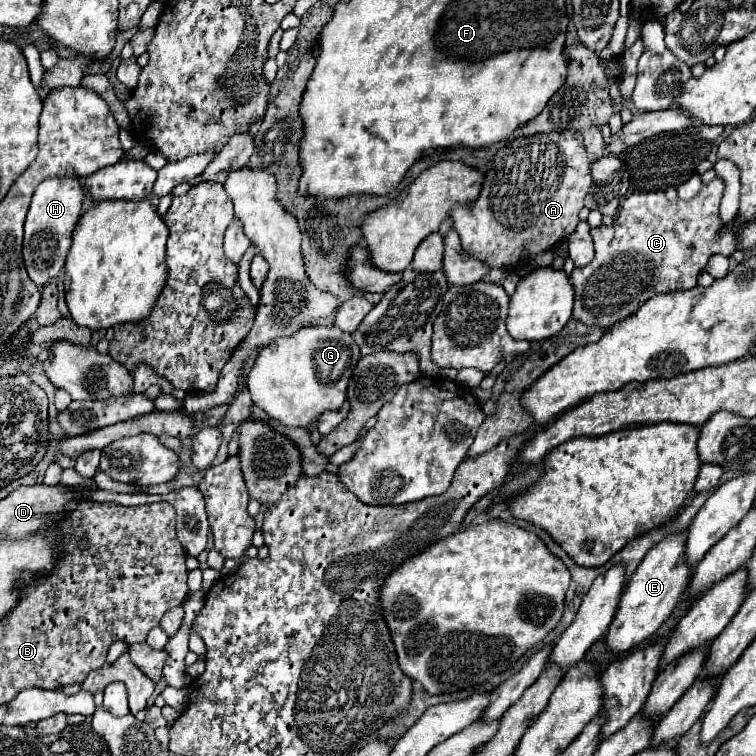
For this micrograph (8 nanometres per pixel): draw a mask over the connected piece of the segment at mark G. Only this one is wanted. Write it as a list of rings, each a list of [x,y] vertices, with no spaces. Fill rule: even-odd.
[[[309,325],[295,337],[281,337],[263,349],[247,373],[247,389],[253,403],[271,419],[285,427],[303,427],[317,443],[321,433],[315,429],[325,411],[337,411],[347,399],[347,383],[359,361],[359,347],[349,333],[337,327]]]

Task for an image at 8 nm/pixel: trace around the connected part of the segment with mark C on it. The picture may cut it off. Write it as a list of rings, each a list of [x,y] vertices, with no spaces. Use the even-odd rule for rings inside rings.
[[[715,177],[709,185],[703,185],[701,193],[699,193],[699,195],[695,195],[691,201],[669,203],[663,191],[633,193],[633,195],[629,195],[629,197],[623,201],[623,205],[621,205],[619,213],[615,215],[613,225],[609,225],[609,227],[607,227],[607,225],[599,225],[599,227],[591,229],[591,237],[593,237],[593,243],[595,243],[595,257],[593,257],[593,261],[591,261],[589,265],[579,267],[579,269],[573,269],[573,273],[571,273],[571,279],[573,279],[573,289],[575,289],[575,309],[573,309],[573,317],[575,317],[577,321],[585,323],[585,325],[597,325],[597,327],[605,327],[605,329],[609,329],[615,321],[621,321],[621,319],[625,319],[625,317],[633,315],[633,313],[635,313],[635,311],[637,311],[637,309],[639,309],[639,307],[641,307],[647,299],[651,299],[651,297],[653,297],[653,295],[657,295],[657,293],[693,289],[693,287],[697,285],[697,277],[699,277],[699,273],[703,271],[703,267],[707,265],[709,257],[711,257],[711,255],[715,255],[715,253],[721,253],[721,255],[731,255],[731,253],[735,251],[735,245],[737,245],[737,235],[735,235],[735,233],[731,233],[731,231],[727,231],[725,235],[717,237],[717,233],[719,233],[719,229],[721,229],[721,225],[723,225],[723,221],[721,221],[721,219],[719,219],[719,215],[717,215],[721,195],[723,195],[723,181],[719,181],[717,177]]]

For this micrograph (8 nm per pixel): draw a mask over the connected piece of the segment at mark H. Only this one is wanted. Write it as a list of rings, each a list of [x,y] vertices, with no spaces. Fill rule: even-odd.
[[[49,177],[43,181],[35,193],[25,221],[25,239],[23,239],[23,259],[29,279],[43,287],[49,279],[57,277],[65,265],[67,251],[71,247],[73,229],[81,215],[83,189],[73,177]]]

